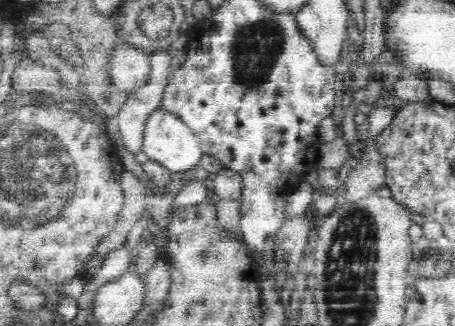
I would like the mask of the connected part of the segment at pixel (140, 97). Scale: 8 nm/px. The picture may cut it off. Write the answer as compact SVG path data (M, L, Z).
M167 49L150 53L151 79L145 87L133 92L133 97L123 105L118 114L118 126L121 138L129 153L142 151L144 131L149 116L160 109L163 91L167 84L170 56Z

